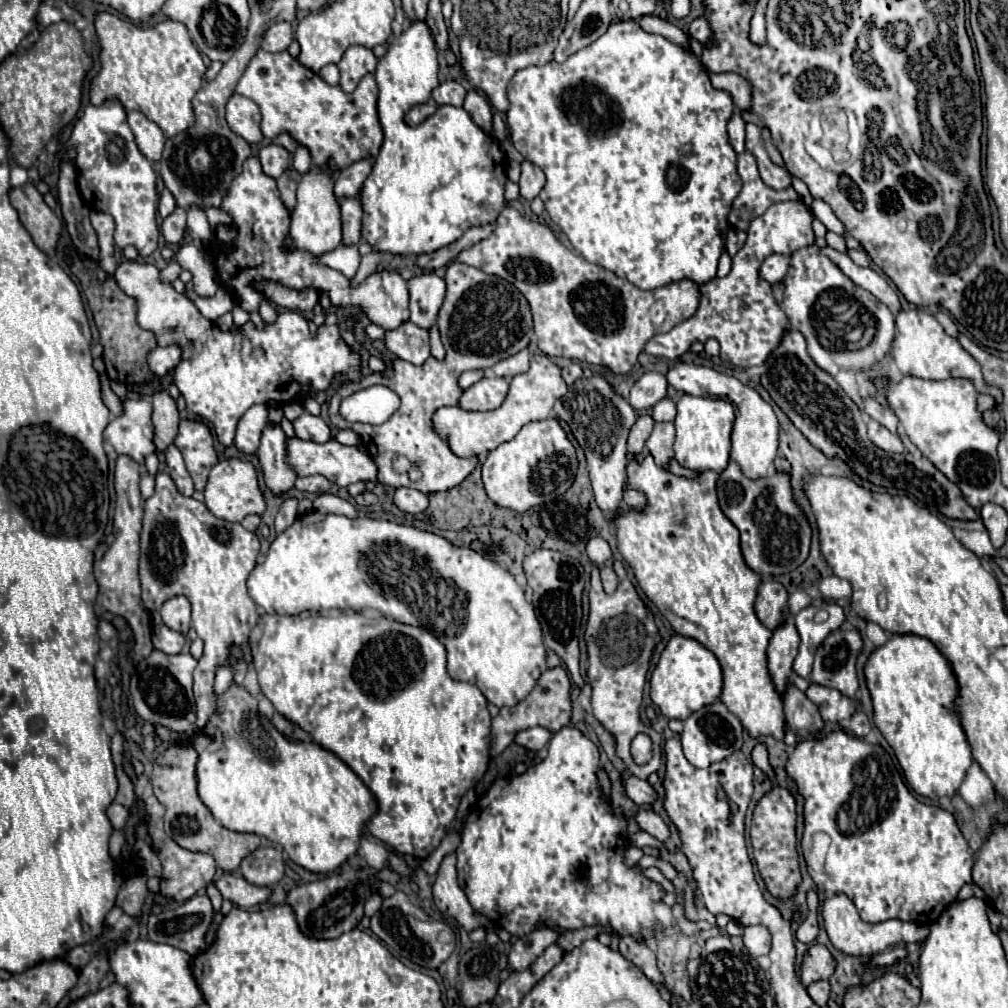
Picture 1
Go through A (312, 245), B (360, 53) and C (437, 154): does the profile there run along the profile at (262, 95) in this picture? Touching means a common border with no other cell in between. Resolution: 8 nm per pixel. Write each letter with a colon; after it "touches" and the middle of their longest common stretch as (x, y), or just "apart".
A: touches (324, 169)
B: touches (356, 86)
C: touches (377, 115)

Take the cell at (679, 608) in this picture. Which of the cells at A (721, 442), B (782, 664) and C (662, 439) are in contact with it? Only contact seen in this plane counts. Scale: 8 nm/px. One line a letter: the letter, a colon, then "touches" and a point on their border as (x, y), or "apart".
A: touches (711, 470)
B: touches (768, 666)
C: touches (654, 460)

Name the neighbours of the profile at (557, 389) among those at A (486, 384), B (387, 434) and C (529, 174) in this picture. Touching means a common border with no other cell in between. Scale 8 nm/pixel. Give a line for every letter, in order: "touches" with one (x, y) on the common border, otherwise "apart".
A: touches (491, 409)
B: touches (444, 439)
C: apart

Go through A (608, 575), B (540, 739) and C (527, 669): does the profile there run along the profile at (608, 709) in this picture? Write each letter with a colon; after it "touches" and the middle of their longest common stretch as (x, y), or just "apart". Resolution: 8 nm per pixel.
A: touches (617, 580)
B: apart
C: apart

